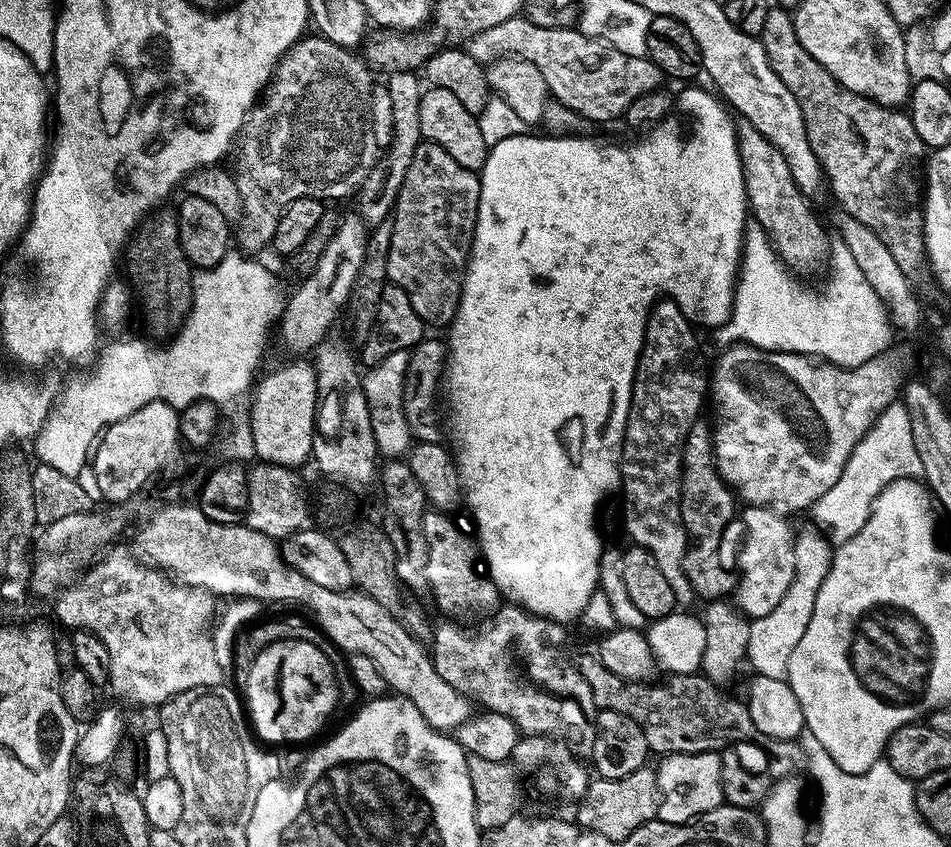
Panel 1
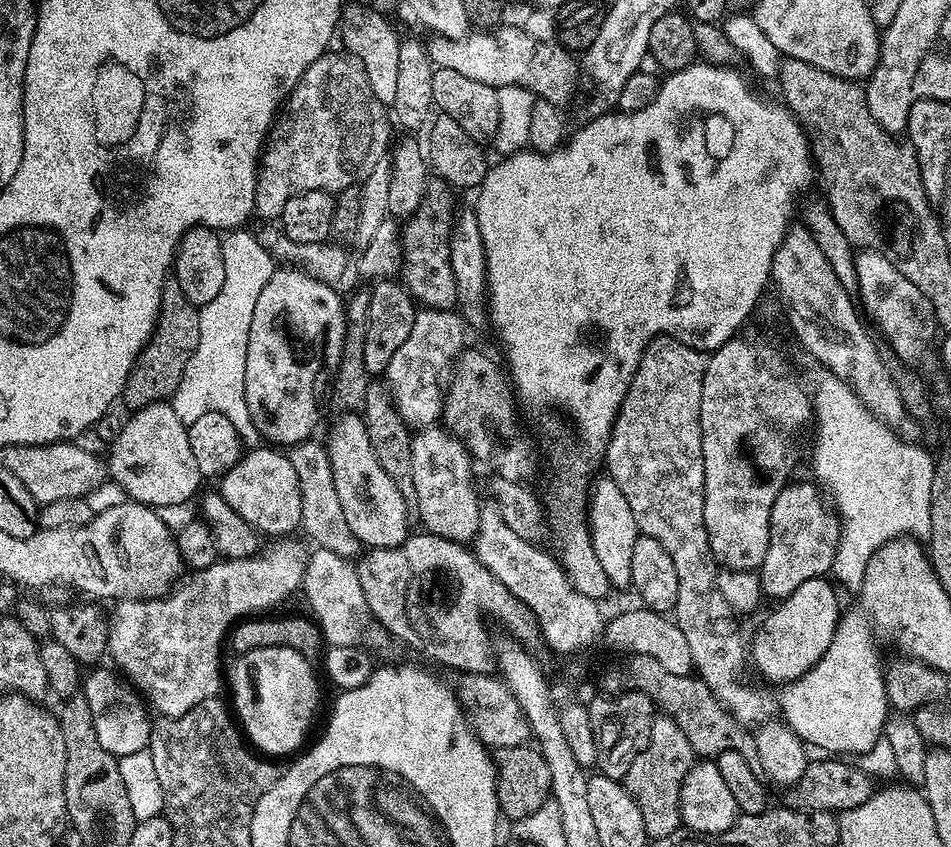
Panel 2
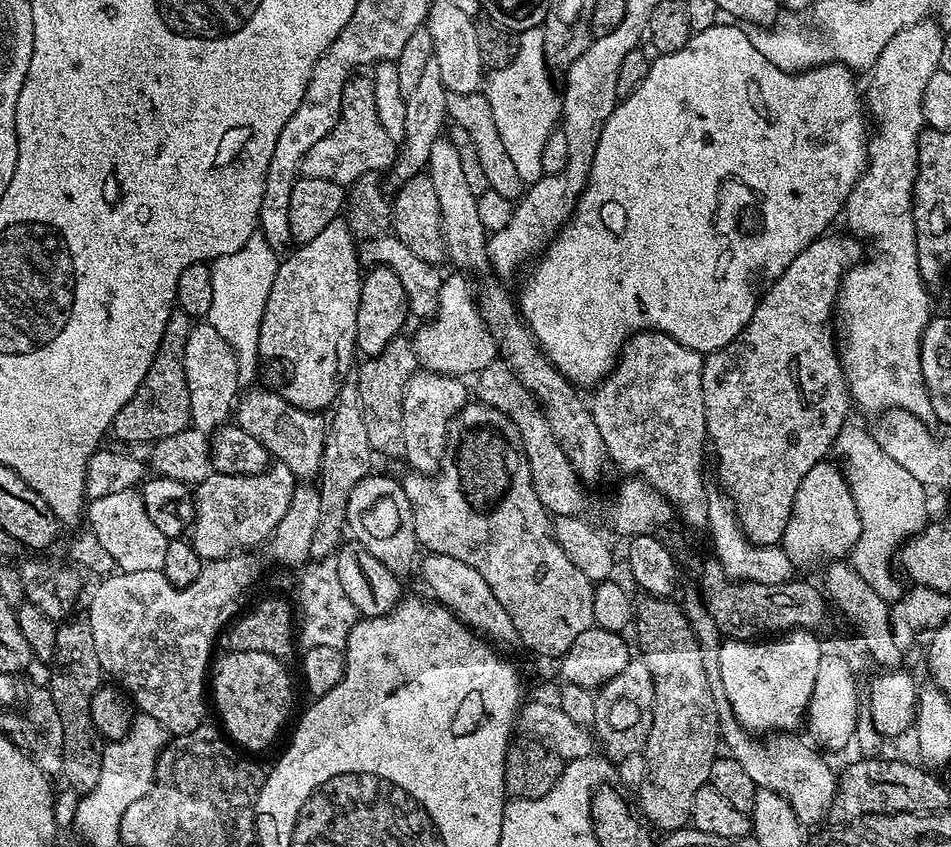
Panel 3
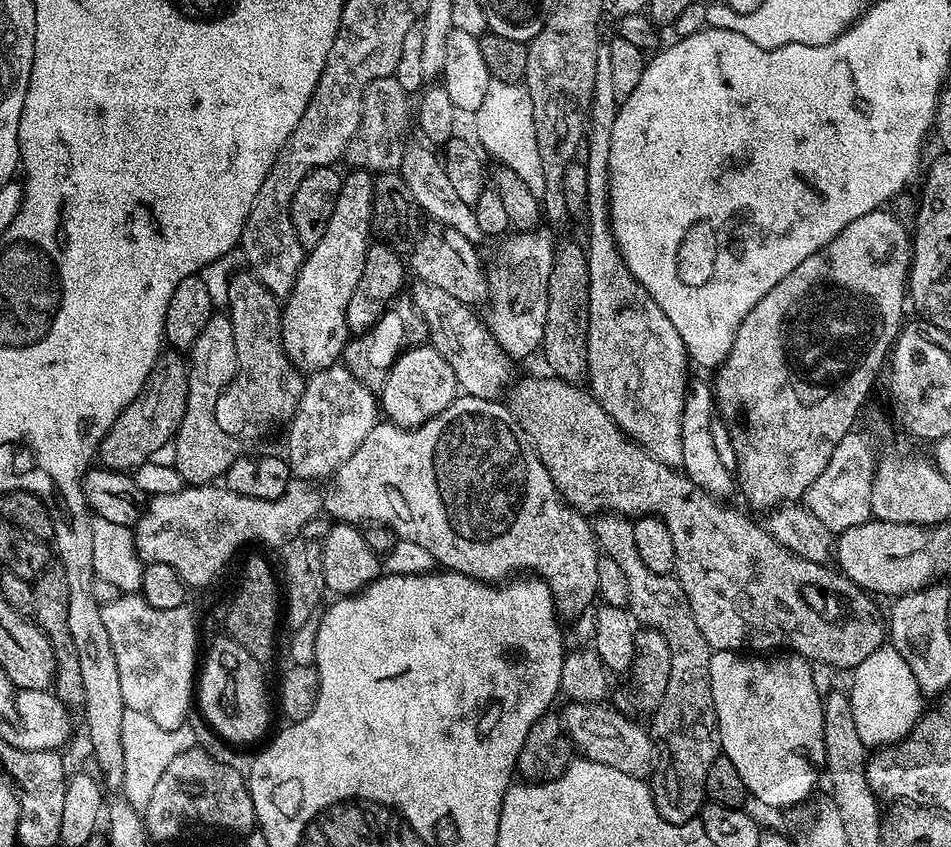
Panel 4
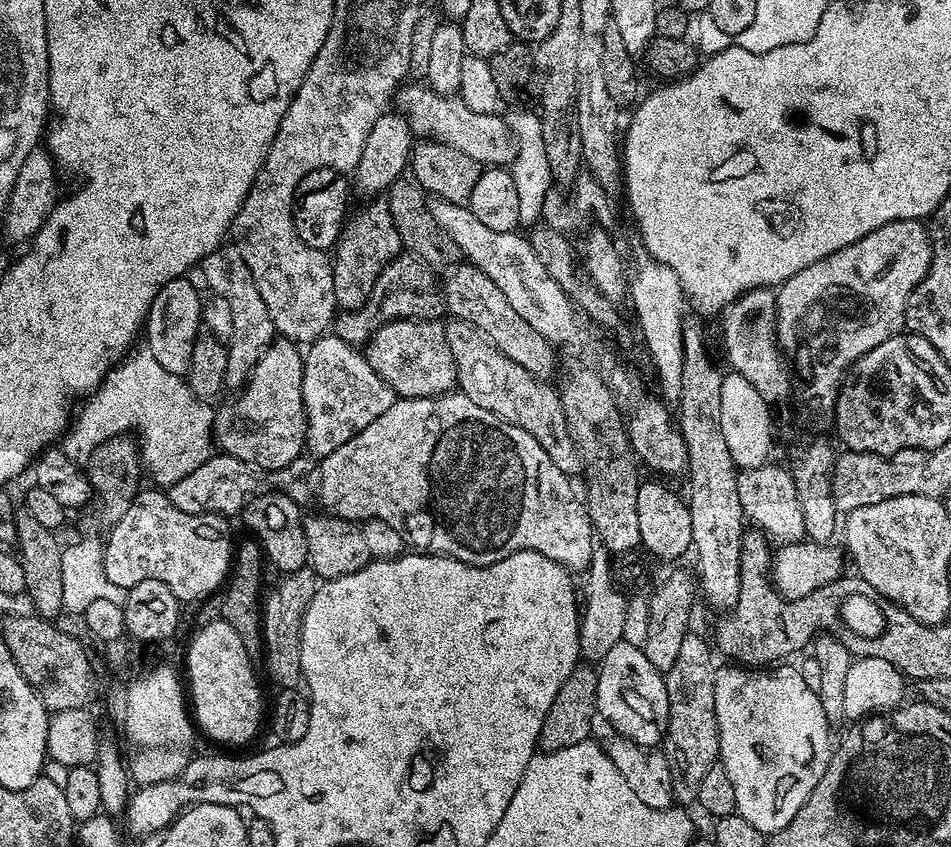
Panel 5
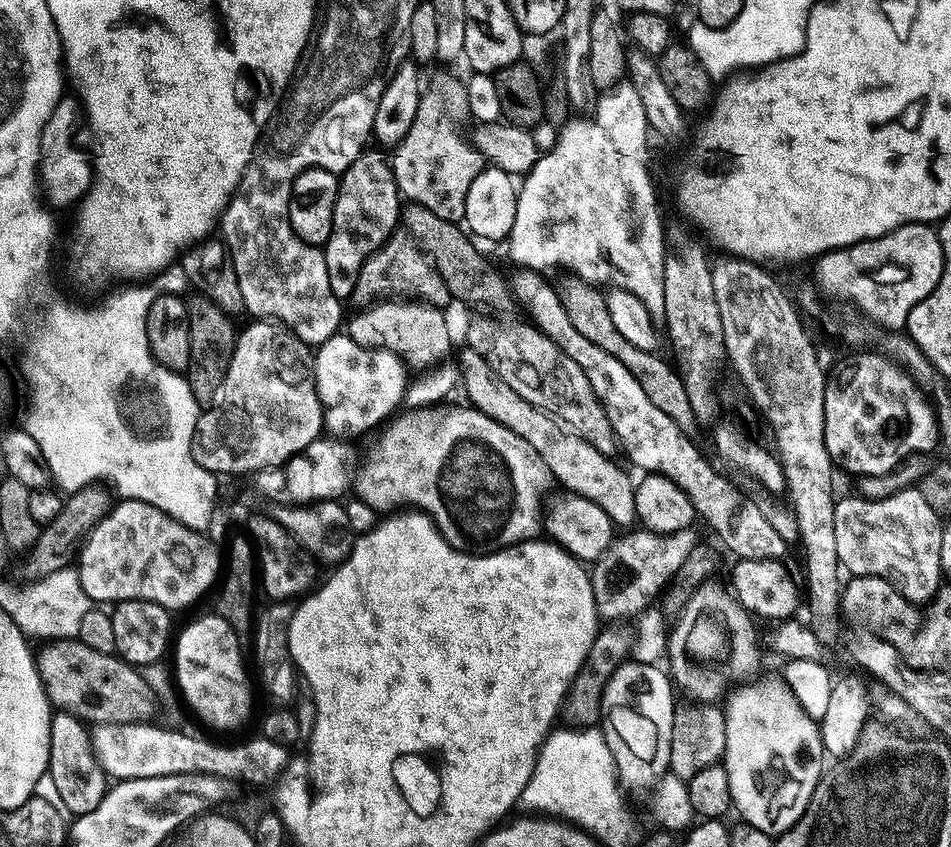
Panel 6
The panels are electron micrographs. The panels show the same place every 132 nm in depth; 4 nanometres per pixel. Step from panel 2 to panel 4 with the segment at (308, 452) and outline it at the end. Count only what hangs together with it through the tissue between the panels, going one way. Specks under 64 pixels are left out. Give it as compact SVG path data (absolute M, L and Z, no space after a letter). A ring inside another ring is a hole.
M238 270L230 278L230 294L226 305L226 314L232 319L234 330L234 350L238 354L234 378L224 388L218 398L216 417L218 426L226 430L226 434L239 437L240 432L260 432L267 424L280 424L291 421L300 404L300 396L304 393L305 377L299 368L295 368L284 349L282 342L281 301L250 270Z

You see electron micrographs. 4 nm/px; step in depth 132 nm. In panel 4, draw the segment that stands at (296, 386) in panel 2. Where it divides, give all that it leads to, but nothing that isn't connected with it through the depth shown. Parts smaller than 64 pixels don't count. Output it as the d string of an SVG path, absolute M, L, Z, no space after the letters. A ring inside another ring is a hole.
M367 170L345 171L330 226L326 226L326 234L322 234L318 246L307 249L292 292L283 301L280 314L282 342L290 362L301 373L320 372L344 355L350 339L346 306L350 303L350 294L354 294L354 286L358 286L358 278L362 278L362 266L366 266L370 237L374 232L373 202L373 173Z

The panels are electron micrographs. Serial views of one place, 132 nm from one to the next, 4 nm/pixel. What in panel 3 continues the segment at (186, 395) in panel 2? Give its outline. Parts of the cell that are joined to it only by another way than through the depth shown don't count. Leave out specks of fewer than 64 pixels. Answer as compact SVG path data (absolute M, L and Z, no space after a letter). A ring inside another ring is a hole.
M259 234L250 237L242 250L234 250L234 254L226 254L211 261L214 323L225 341L232 345L236 355L241 358L258 357L256 339L262 326L262 314L266 310L266 298L270 298L270 286L274 286L274 274L279 265L277 251Z

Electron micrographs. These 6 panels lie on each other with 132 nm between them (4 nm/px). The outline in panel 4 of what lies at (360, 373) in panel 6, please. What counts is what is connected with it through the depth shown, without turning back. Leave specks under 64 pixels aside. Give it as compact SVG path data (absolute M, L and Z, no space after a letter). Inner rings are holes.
M343 363L331 364L307 377L300 404L288 428L286 459L293 477L297 480L327 481L338 471L342 462L366 442L366 434L378 422L382 409L377 393L371 392ZM377 415L377 416L376 416Z

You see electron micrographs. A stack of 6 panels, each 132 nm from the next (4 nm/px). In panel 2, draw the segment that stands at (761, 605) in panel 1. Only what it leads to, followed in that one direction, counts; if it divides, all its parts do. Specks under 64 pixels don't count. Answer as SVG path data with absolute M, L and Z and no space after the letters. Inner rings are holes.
M789 482L774 498L774 510L770 510L770 546L758 569L764 596L773 596L773 601L779 602L794 593L802 582L827 577L832 571L839 538L837 517L821 489L812 482Z

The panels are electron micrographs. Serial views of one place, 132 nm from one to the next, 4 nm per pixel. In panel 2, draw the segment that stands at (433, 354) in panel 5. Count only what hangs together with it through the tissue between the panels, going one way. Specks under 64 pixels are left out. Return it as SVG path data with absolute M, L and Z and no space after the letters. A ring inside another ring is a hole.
M443 426L419 429L412 436L410 450L414 478L414 512L420 515L423 531L432 532L456 544L467 545L479 532L482 502L476 498L472 485L474 461L464 444Z

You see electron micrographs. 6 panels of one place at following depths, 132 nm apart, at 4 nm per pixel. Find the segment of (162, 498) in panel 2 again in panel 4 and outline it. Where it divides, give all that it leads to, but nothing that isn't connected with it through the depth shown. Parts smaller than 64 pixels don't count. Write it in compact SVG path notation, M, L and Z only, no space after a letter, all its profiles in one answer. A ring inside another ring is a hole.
M214 314L210 322L206 322L202 334L192 343L187 361L188 405L174 437L174 466L184 479L185 485L199 486L219 481L242 454L239 444L241 441L226 434L226 430L218 426L216 417L218 398L224 392L225 386L234 378L238 362L238 354L234 350L232 319L227 314Z

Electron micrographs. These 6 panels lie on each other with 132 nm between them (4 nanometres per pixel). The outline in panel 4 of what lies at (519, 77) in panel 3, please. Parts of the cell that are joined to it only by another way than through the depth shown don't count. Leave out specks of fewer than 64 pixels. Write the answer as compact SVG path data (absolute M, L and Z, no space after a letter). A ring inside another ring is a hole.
M489 79L486 95L474 114L479 145L485 153L494 156L499 165L514 170L526 188L535 196L545 192L542 162L539 160L537 130L534 125L534 108L528 89L521 83L504 83Z

